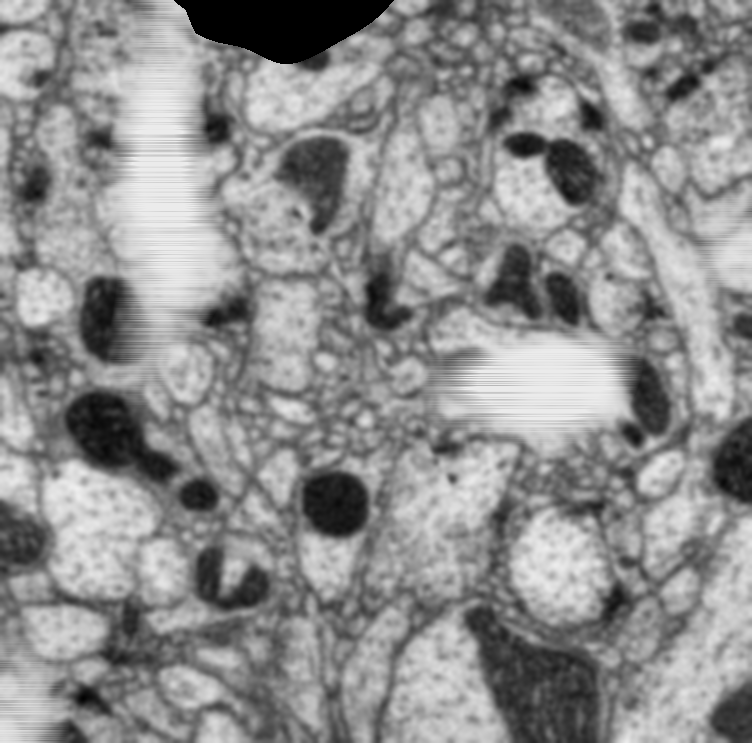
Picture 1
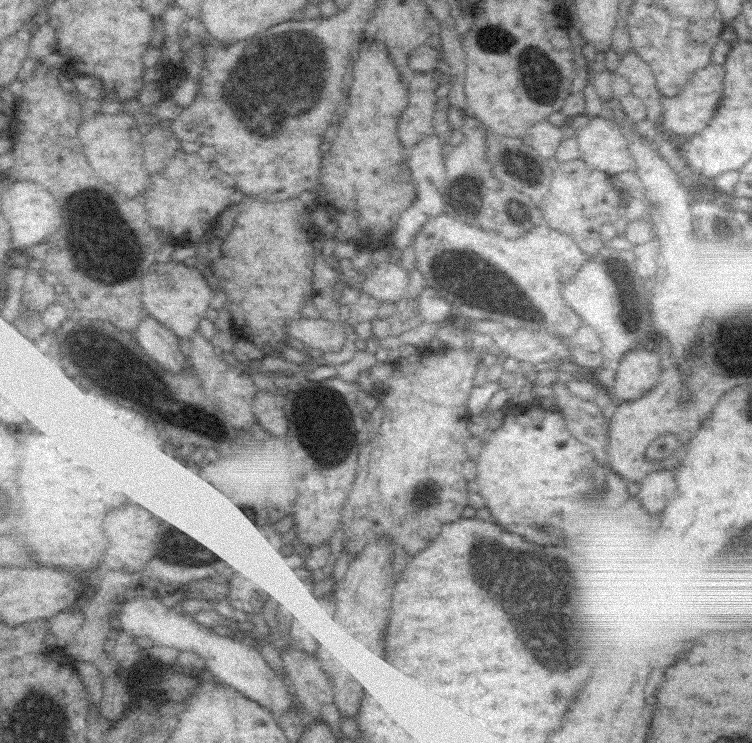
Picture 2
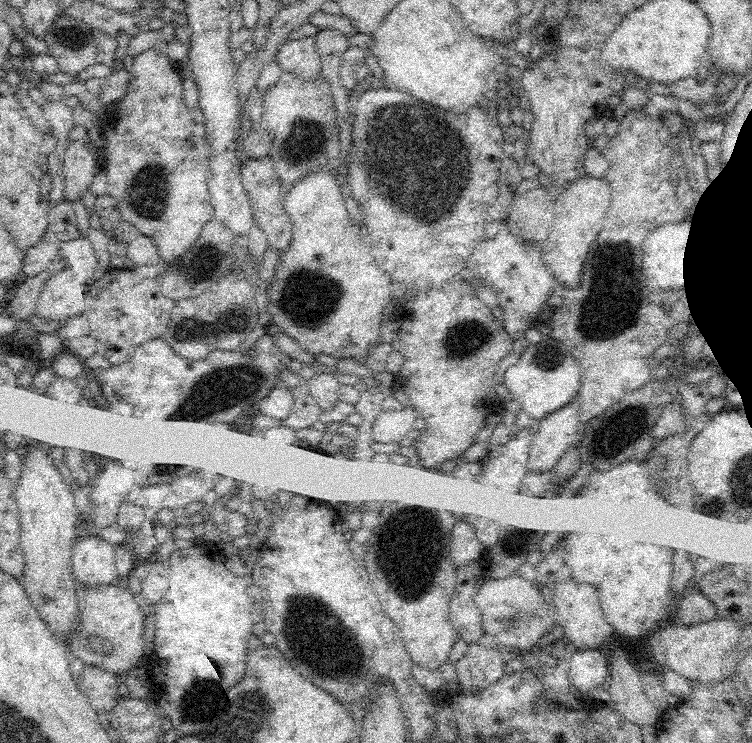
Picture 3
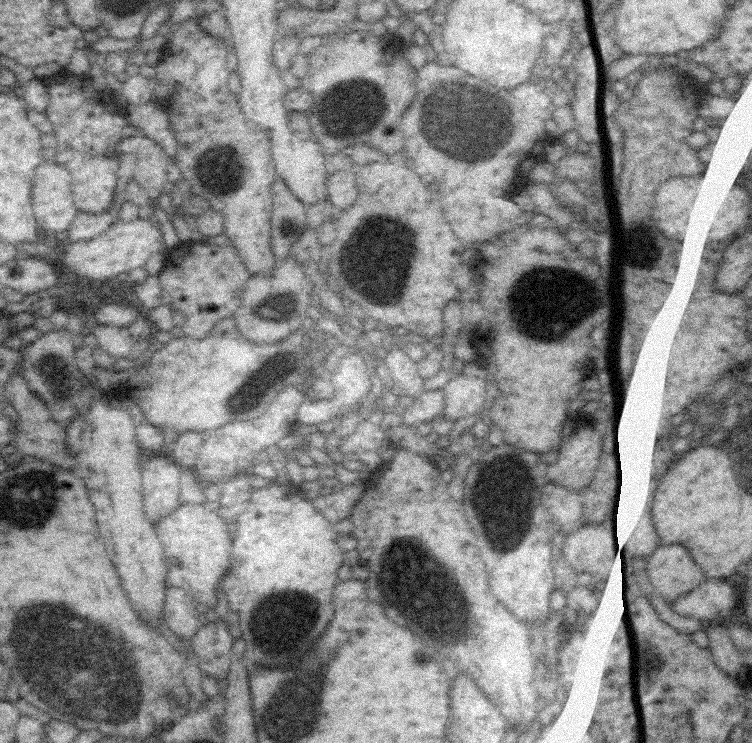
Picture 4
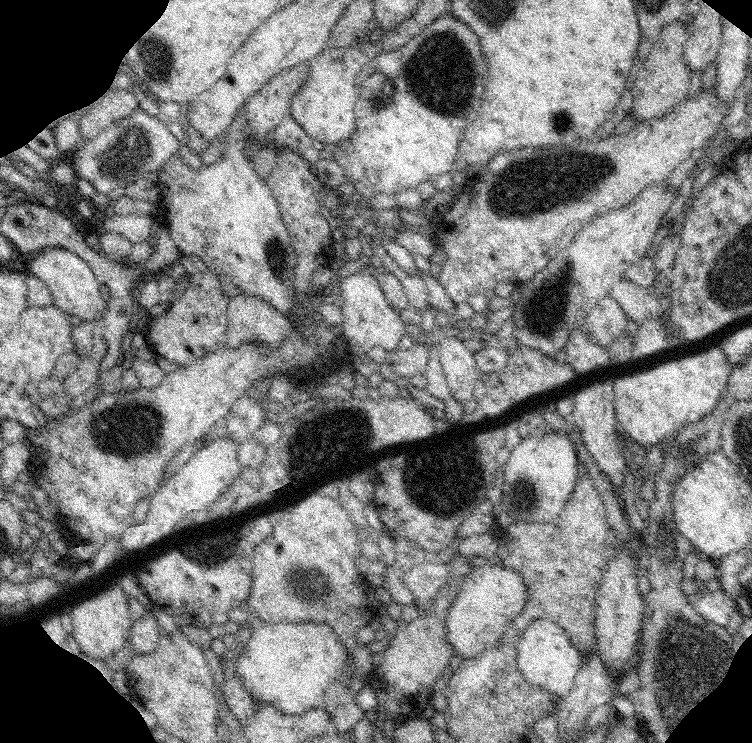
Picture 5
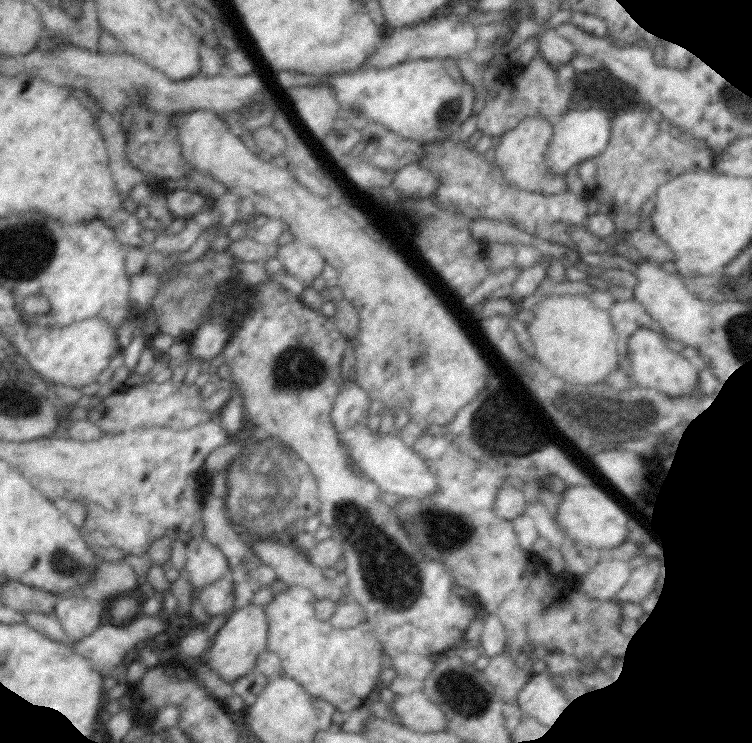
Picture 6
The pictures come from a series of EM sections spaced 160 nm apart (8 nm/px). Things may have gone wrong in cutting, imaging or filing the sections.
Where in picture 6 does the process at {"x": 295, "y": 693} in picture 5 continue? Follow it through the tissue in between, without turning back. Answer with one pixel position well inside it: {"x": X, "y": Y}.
{"x": 575, "y": 337}

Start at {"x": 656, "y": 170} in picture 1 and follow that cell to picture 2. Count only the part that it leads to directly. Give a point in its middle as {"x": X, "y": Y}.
{"x": 629, "y": 67}

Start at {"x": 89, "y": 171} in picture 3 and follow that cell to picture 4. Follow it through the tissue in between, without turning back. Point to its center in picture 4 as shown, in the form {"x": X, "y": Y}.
{"x": 152, "y": 162}

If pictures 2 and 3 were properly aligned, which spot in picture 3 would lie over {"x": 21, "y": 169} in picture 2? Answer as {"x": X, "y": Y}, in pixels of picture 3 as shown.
{"x": 676, "y": 210}

